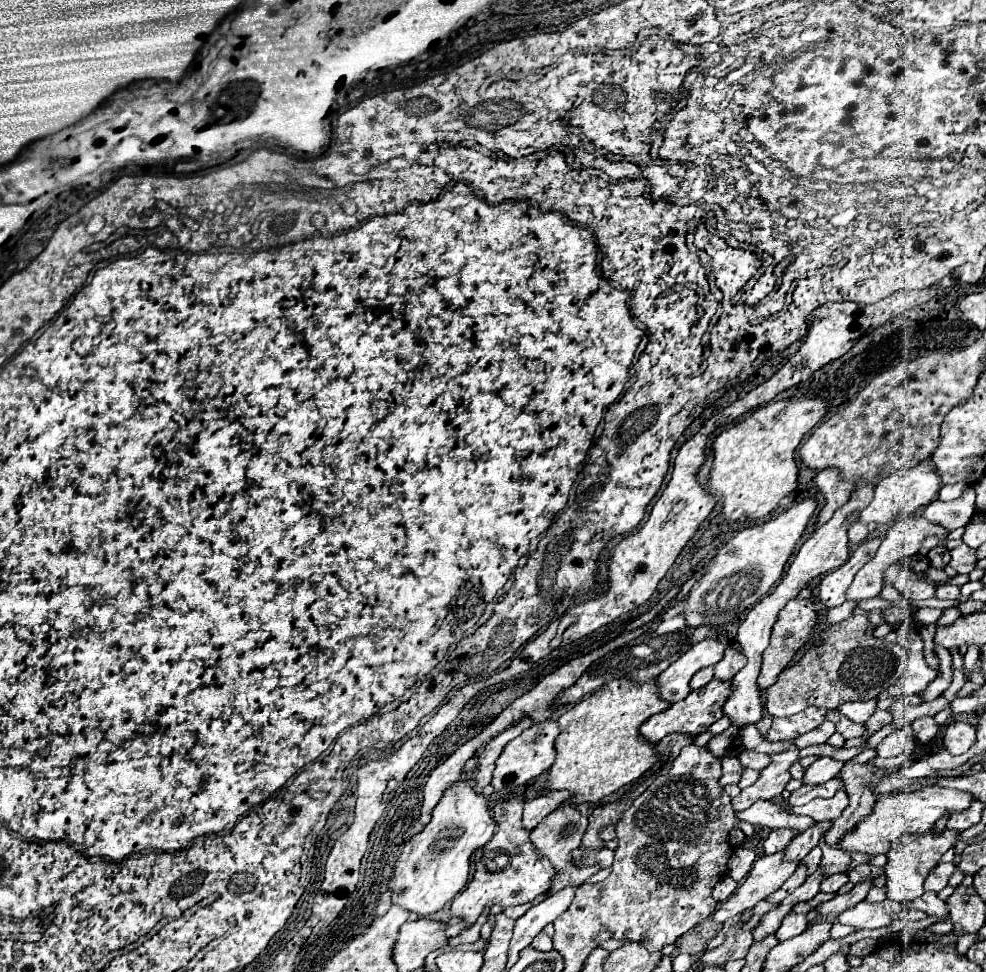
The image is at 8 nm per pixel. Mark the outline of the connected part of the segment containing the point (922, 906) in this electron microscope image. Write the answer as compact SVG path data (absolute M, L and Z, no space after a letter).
M924 892L924 896L920 896L920 900L908 902L908 908L916 908L916 910L924 910L928 916L938 916L938 918L946 918L948 910L946 910L946 902L938 898L936 892Z

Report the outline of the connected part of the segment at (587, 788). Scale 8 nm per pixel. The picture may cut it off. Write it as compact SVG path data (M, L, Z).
M612 680L580 700L558 720L560 734L554 744L556 760L546 772L546 792L568 790L572 796L562 806L576 806L582 802L598 802L624 784L638 780L656 762L654 744L640 738L638 726L666 708L668 704L656 696L654 682L632 684Z

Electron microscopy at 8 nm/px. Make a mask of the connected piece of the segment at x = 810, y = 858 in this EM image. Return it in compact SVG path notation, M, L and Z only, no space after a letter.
M818 846L812 848L812 850L810 850L802 860L800 860L800 864L806 864L808 874L816 872L816 870L818 870L818 864L820 864L820 848L818 848Z

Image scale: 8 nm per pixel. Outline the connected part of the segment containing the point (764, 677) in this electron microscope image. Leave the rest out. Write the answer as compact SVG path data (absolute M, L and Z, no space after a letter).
M790 600L780 610L778 620L776 620L772 634L770 634L770 644L762 652L762 670L760 670L760 676L758 676L760 690L764 690L764 688L768 688L776 682L776 676L784 670L784 666L788 666L792 662L794 652L800 650L808 642L808 636L814 630L814 624L816 624L816 608L810 600Z

